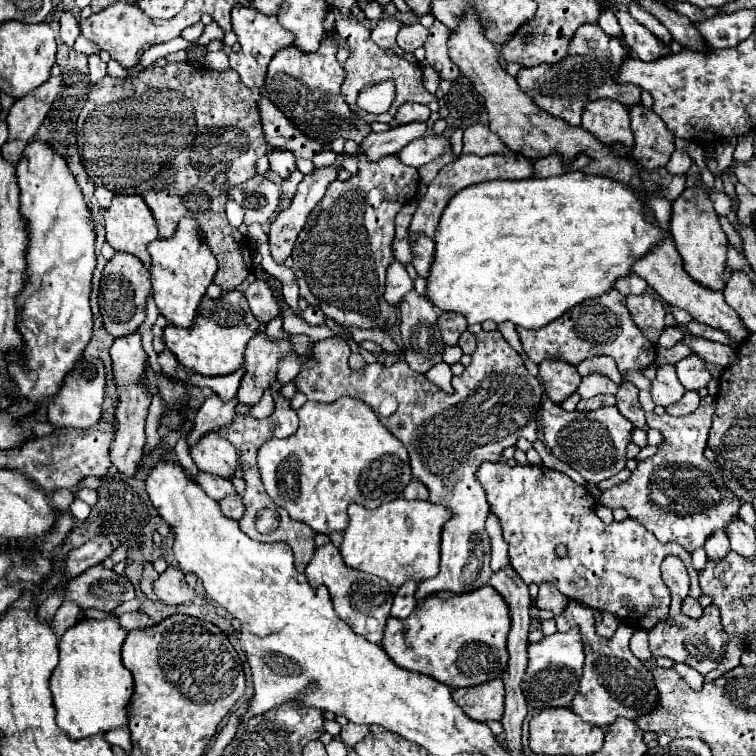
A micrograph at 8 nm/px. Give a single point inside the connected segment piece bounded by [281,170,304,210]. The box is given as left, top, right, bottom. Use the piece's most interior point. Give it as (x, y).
(290, 185)

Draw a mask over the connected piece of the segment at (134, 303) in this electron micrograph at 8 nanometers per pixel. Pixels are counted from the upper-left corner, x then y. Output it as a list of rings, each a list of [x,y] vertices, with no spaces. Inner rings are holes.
[[[115,252],[115,256],[107,262],[103,270],[101,292],[99,292],[99,308],[103,316],[103,326],[111,336],[119,338],[119,336],[137,332],[137,326],[145,320],[145,298],[149,290],[151,290],[149,270],[139,262],[139,258],[125,252]]]

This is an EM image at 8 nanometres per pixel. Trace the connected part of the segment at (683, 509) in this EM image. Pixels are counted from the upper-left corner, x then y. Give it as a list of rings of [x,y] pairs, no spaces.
[[[713,396],[703,398],[699,408],[689,416],[675,418],[649,412],[647,426],[663,434],[657,454],[637,462],[637,468],[627,482],[601,490],[599,504],[611,510],[625,508],[629,518],[641,522],[659,542],[677,542],[687,552],[701,548],[715,530],[727,530],[727,526],[739,518],[741,502],[731,490],[727,490],[717,464],[703,456],[713,412]]]

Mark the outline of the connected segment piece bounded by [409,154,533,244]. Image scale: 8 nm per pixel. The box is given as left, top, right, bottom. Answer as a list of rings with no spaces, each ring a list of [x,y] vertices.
[[[461,154],[453,164],[447,164],[447,166],[443,166],[439,170],[435,180],[427,186],[425,196],[419,200],[419,208],[413,214],[413,220],[411,220],[411,226],[409,226],[409,240],[411,240],[411,244],[419,236],[435,238],[435,232],[439,228],[439,220],[441,220],[441,214],[443,214],[447,202],[457,192],[461,192],[465,186],[487,182],[487,180],[497,180],[497,178],[501,178],[501,180],[523,180],[523,178],[529,178],[531,174],[533,174],[533,166],[531,166],[531,160],[525,158],[525,156],[515,158],[513,154],[509,154],[509,156],[503,156],[503,154],[489,154],[489,156]]]

